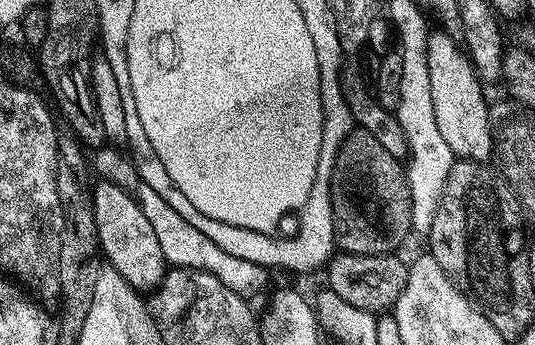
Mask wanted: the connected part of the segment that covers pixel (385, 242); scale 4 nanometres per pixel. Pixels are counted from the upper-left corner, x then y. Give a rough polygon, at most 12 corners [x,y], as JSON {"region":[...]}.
{"region":[[354,127],[333,163],[333,234],[353,256],[411,236],[407,168]]}

